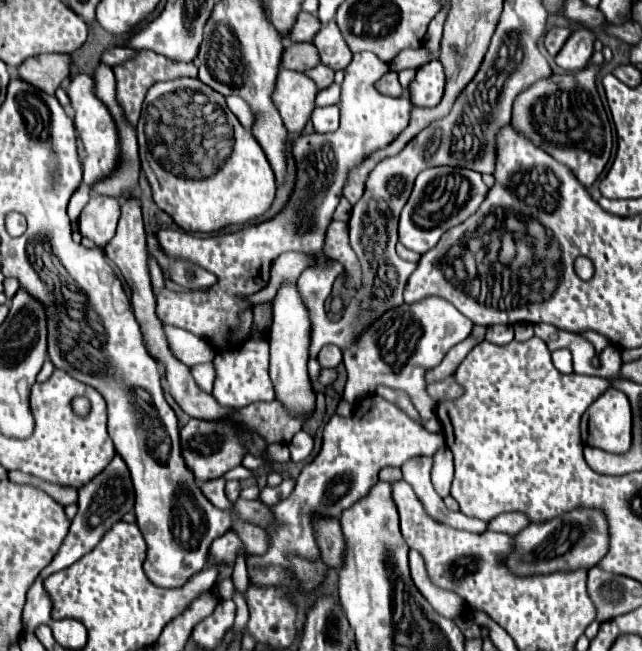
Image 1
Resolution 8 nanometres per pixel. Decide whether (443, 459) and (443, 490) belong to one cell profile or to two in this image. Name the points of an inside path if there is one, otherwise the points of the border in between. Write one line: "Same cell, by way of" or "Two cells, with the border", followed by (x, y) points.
Same cell, by way of (443, 475)

